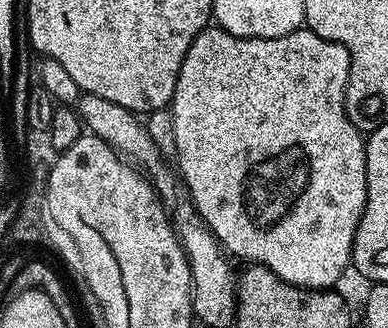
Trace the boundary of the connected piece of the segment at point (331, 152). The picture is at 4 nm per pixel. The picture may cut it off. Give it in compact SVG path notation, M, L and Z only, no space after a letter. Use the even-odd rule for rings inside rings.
M207 27L188 47L188 55L184 55L184 63L178 72L174 99L169 106L168 114L174 120L174 149L178 152L178 169L182 172L182 181L190 192L192 202L202 220L214 233L219 245L227 254L235 253L249 262L268 267L282 279L300 285L306 289L328 289L337 286L346 265L351 264L352 250L356 227L362 218L366 206L365 192L349 193L350 176L354 172L365 170L366 154L364 137L358 128L348 119L346 114L346 80L350 70L350 56L344 46L335 41L326 41L320 35L305 27L295 33L280 35L272 39L263 37L237 37L221 27Z

